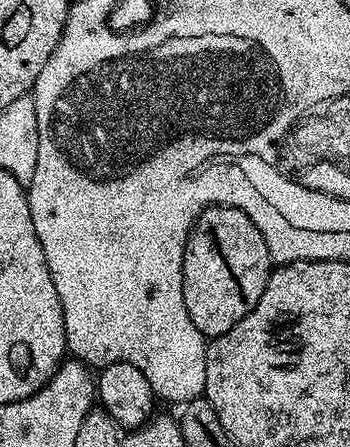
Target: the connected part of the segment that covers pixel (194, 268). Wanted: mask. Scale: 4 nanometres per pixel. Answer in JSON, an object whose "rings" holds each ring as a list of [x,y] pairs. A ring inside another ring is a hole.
{"rings":[[[212,206],[195,219],[183,255],[185,310],[205,338],[225,334],[257,306],[273,261],[261,230],[239,208]]]}

